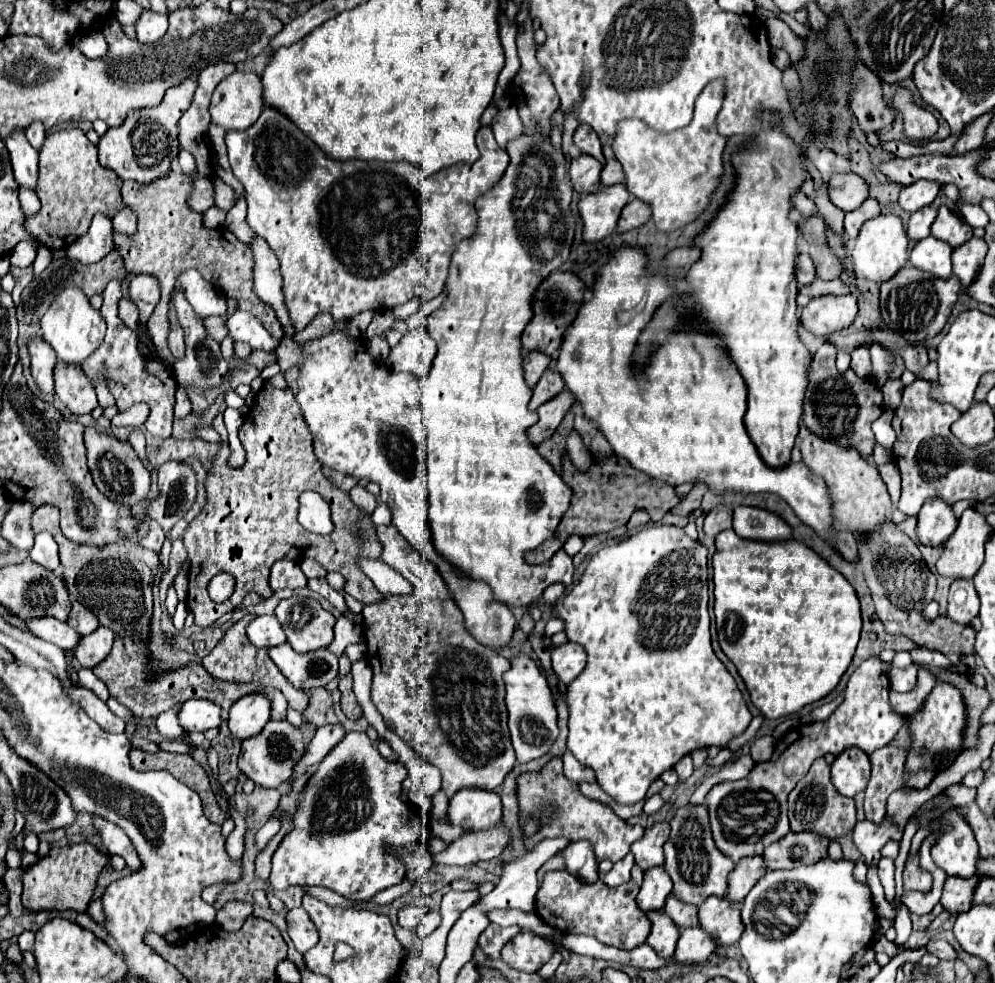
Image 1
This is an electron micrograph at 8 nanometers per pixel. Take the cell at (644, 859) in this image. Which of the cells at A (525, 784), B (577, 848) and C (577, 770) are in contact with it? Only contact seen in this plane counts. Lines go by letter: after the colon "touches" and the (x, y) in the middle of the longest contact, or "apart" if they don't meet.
A: touches (636, 840)
B: apart
C: apart

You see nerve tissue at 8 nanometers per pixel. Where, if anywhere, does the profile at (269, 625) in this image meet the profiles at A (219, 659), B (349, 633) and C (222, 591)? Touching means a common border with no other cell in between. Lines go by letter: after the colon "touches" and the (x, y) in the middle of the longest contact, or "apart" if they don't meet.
A: touches (248, 638)
B: apart
C: apart

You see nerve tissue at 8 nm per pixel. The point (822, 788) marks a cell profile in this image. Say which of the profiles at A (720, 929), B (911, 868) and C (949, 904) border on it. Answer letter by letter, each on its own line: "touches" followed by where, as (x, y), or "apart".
A: apart
B: apart
C: apart

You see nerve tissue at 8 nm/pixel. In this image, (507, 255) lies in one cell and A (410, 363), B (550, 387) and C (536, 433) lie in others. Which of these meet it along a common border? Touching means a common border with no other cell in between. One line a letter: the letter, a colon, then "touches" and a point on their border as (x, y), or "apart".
A: touches (435, 355)
B: touches (529, 401)
C: touches (531, 427)

